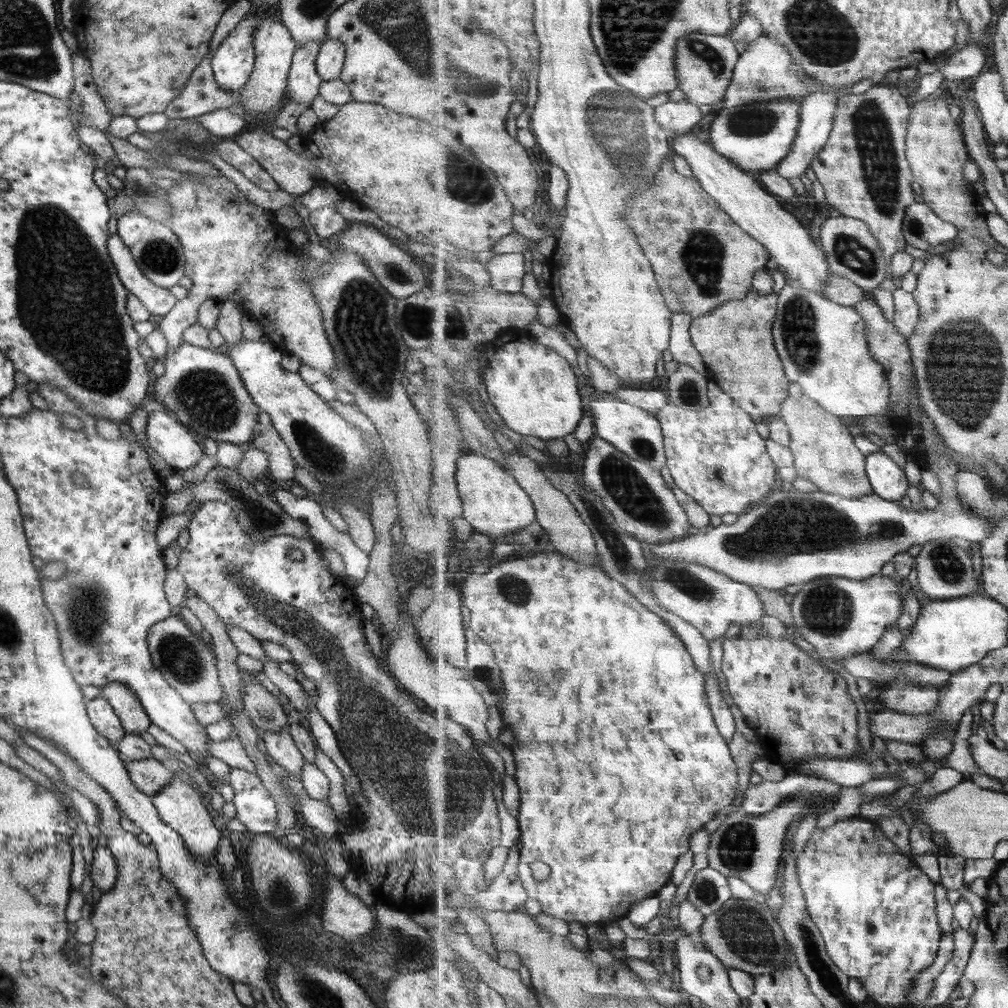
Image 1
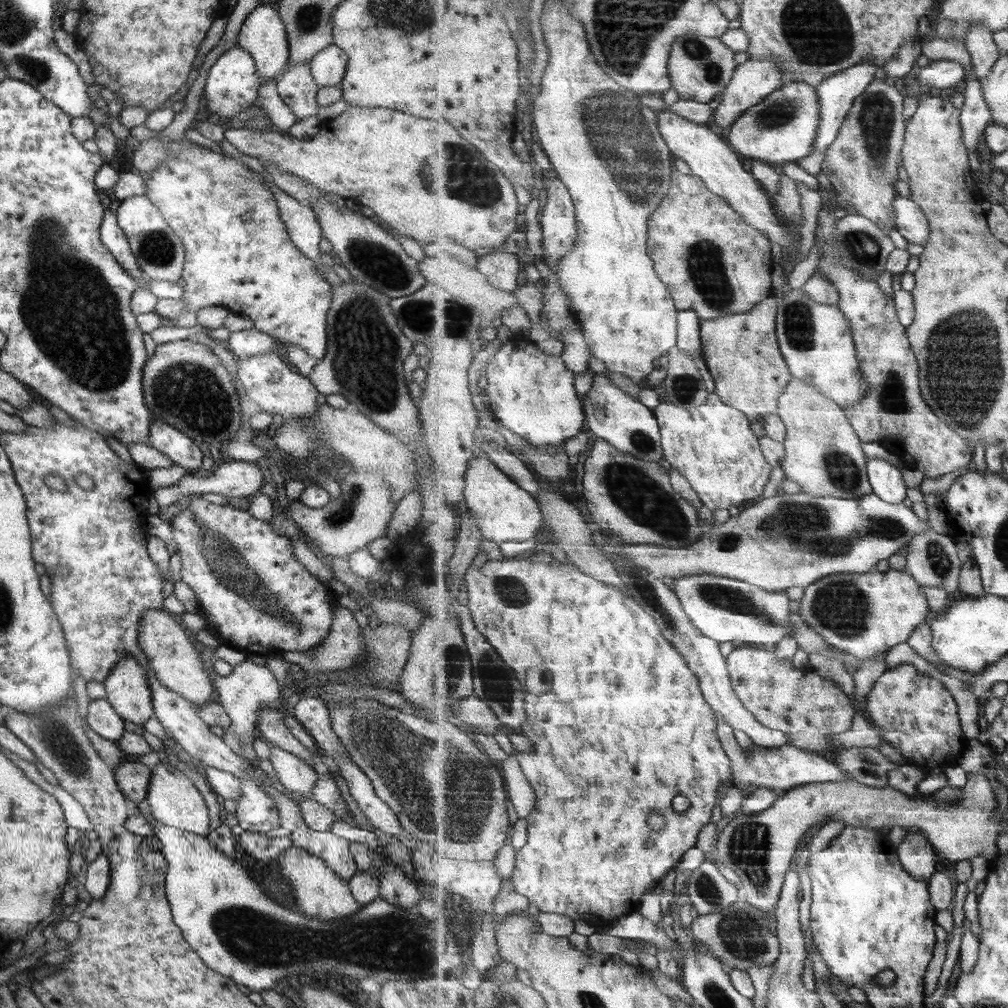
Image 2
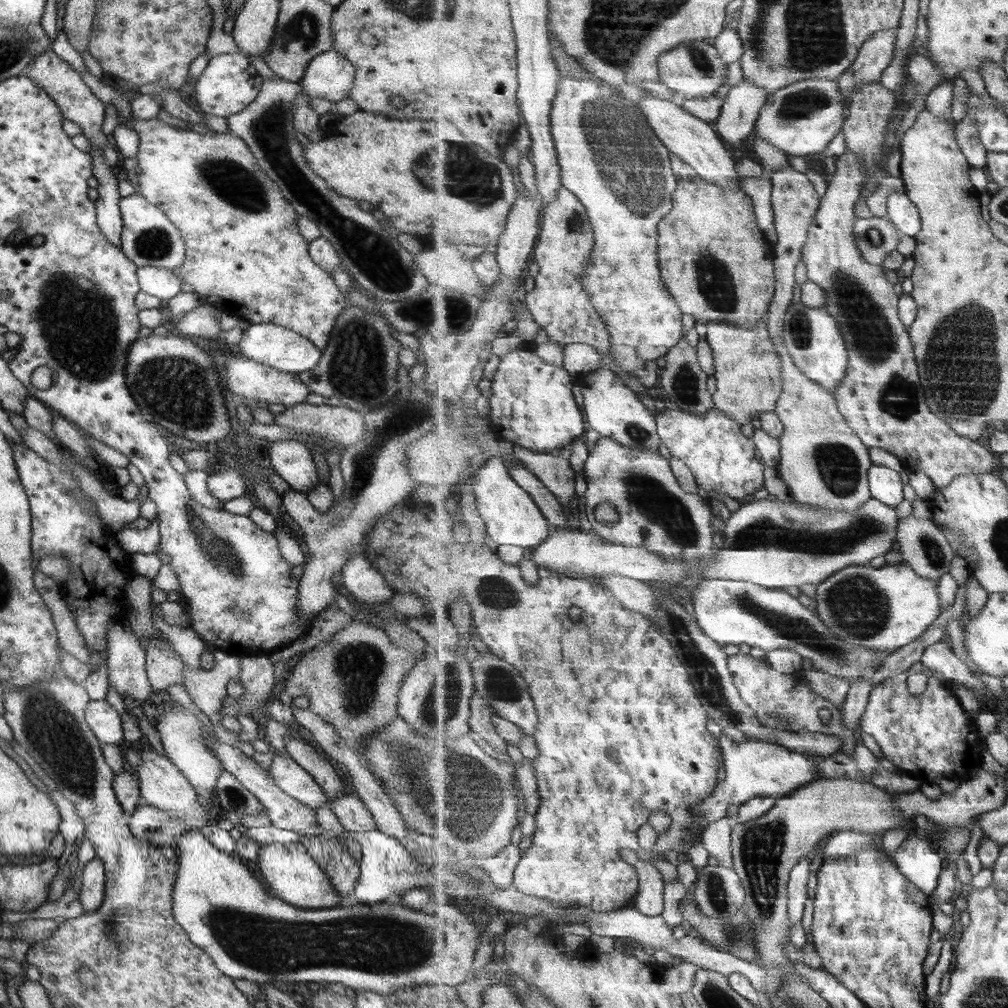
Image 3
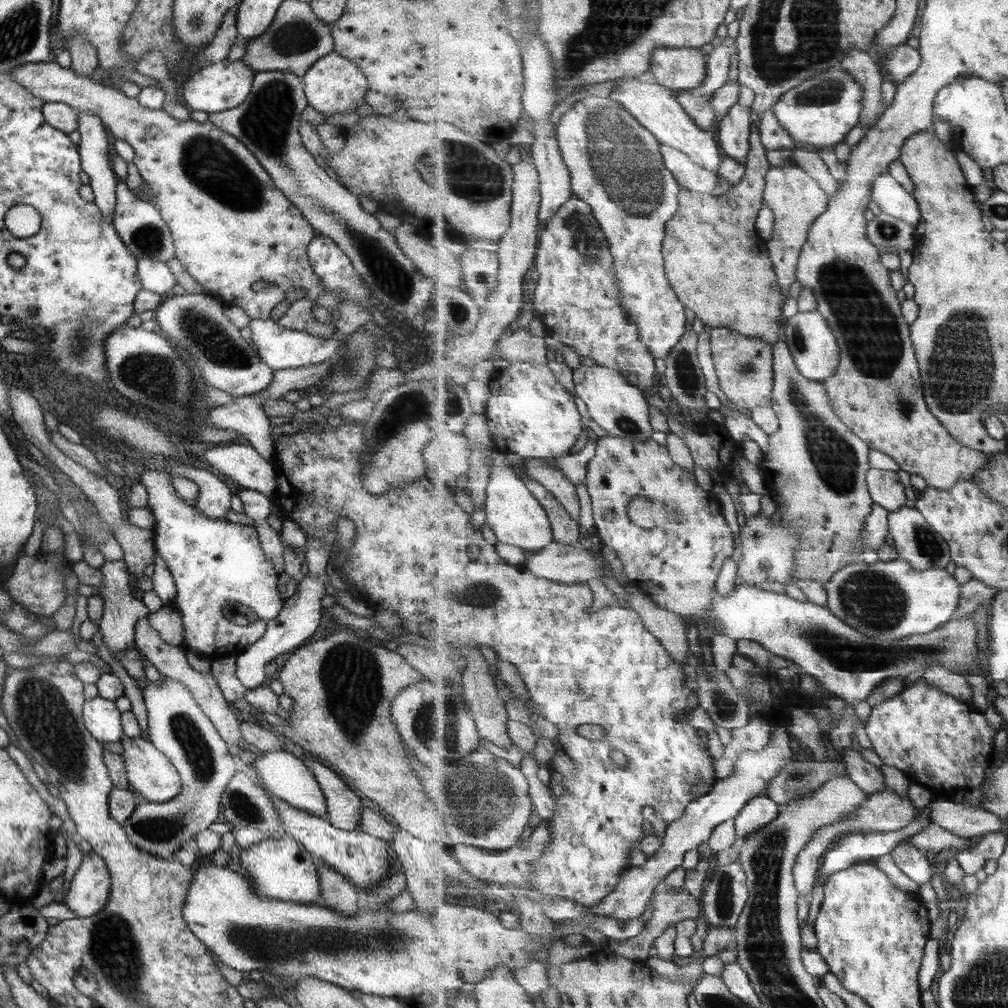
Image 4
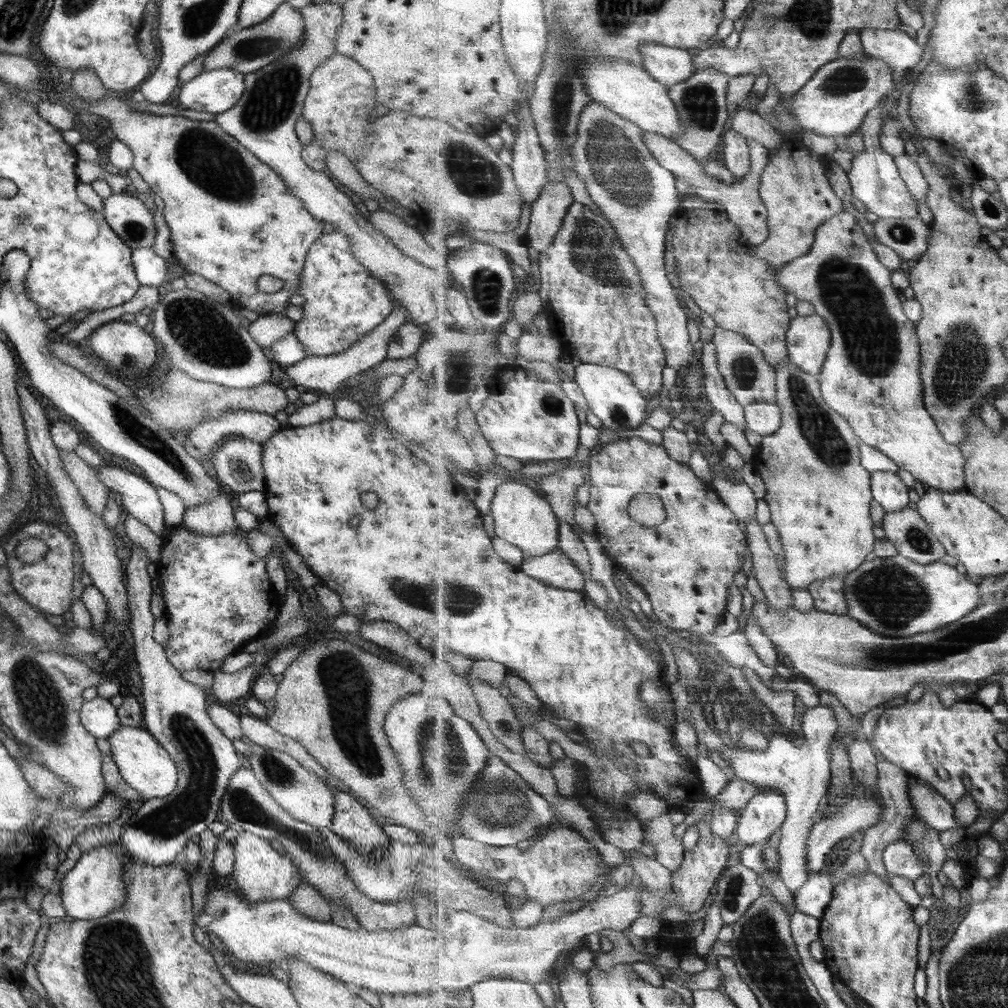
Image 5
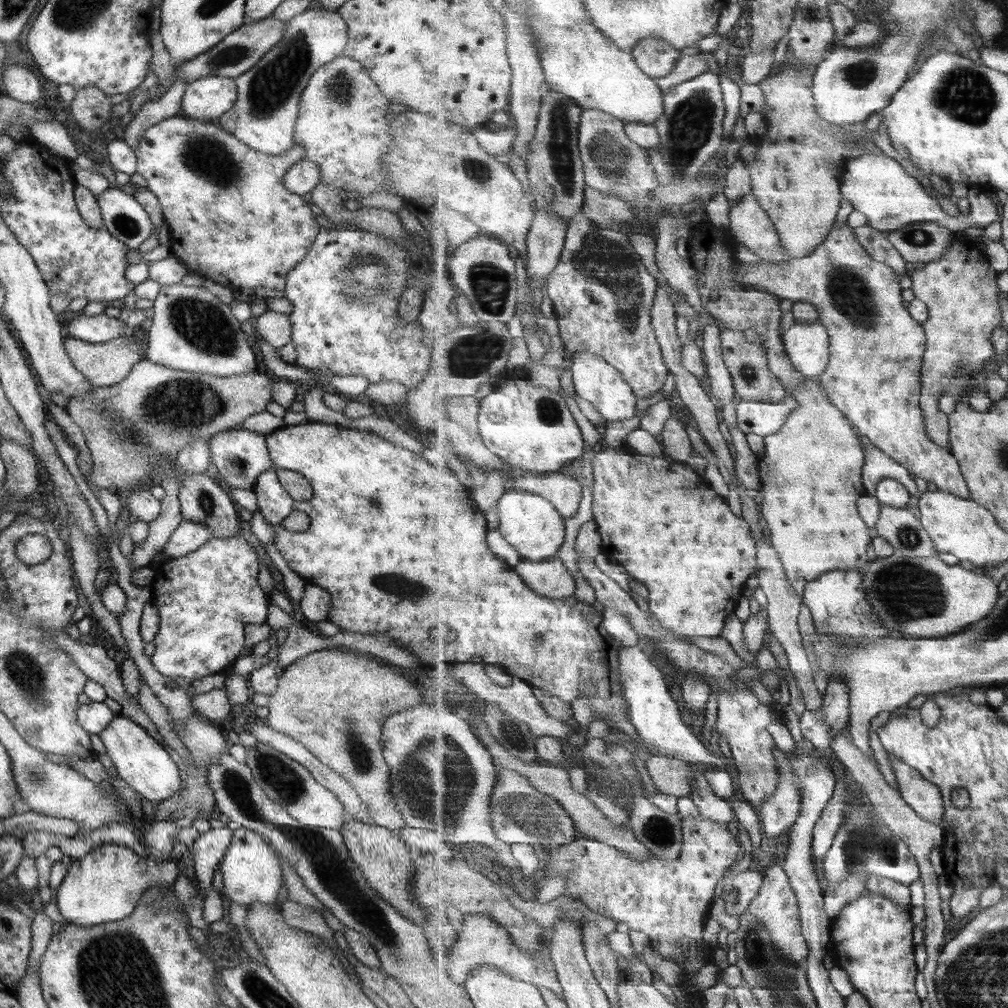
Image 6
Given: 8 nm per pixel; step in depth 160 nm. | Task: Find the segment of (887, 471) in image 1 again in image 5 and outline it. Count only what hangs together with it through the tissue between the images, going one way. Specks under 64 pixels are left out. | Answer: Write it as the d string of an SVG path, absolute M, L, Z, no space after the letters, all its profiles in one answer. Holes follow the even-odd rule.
M872 471L872 493L887 513L903 511L909 504L909 487L895 472Z

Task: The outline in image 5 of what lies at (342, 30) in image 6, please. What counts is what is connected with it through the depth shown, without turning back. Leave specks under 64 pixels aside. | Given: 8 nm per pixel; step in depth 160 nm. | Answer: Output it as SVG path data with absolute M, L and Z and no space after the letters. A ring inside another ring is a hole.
M322 2L310 3L299 9L304 32L302 41L281 58L244 75L244 89L239 100L228 111L215 115L214 122L281 177L281 182L291 195L301 200L310 216L317 222L335 226L333 231L347 236L353 258L385 285L393 302L405 310L409 323L424 328L447 325L452 312L449 292L454 285L449 270L430 269L401 254L387 238L369 225L366 213L352 204L350 196L337 188L333 179L323 172L313 171L301 160L302 144L294 126L309 88L309 75L320 62L334 53L335 35L342 23L340 6Z

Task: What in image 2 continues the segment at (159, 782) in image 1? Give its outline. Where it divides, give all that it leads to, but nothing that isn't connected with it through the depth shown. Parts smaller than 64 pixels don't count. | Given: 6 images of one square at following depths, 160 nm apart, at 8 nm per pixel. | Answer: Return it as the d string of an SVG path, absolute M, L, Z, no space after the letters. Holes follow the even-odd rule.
M124 760L114 770L114 779L119 789L129 802L139 805L147 796L150 769L139 762Z

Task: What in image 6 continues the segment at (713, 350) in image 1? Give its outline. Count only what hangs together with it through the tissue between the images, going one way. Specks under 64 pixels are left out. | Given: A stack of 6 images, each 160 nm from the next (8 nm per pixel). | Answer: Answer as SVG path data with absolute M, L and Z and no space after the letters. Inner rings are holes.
M724 328L722 330L722 353L726 365L732 374L737 396L743 401L757 401L779 404L788 396L788 389L773 374L768 365L768 352L760 342L748 342L743 331Z

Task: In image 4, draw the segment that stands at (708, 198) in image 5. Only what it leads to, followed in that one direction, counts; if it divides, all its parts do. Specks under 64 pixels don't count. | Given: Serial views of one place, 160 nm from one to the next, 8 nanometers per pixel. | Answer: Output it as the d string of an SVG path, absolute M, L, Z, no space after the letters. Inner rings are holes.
M661 145L660 151L664 155L665 166L676 177L681 188L705 195L713 194L715 188L719 188L719 176L697 164L686 152L667 145Z

